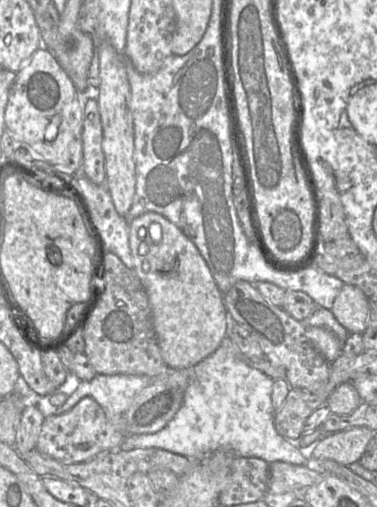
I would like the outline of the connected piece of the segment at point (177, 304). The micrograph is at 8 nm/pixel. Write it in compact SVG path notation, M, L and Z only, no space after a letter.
M146 212L128 225L134 270L149 298L162 359L170 368L192 367L211 355L227 335L223 294L205 259L175 224L158 213Z

